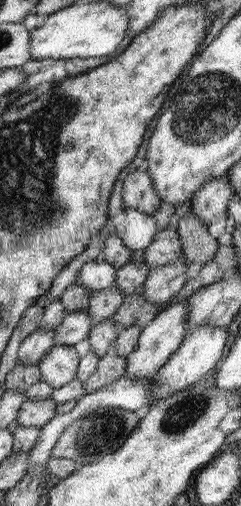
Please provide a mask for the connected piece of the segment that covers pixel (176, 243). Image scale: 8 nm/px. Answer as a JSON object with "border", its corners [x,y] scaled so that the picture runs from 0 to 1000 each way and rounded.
{"border":[[[710,453],[664,455],[593,502],[598,520],[627,532],[718,522],[755,504],[755,476],[739,458]]]}

